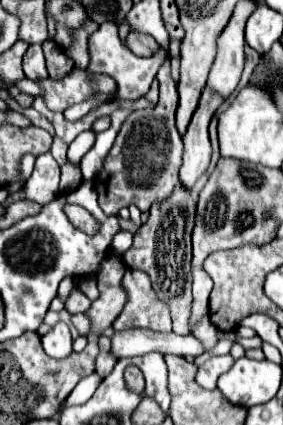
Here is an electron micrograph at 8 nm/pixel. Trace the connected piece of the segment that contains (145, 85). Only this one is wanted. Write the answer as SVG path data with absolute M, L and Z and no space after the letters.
M108 21L108 23L102 23L100 29L92 35L90 39L90 51L92 51L92 63L88 65L88 71L92 73L106 73L110 75L116 85L118 85L118 93L116 93L116 101L126 101L126 99L138 99L142 95L146 95L146 91L150 89L150 83L152 79L156 77L164 57L166 57L166 51L158 51L154 53L152 57L136 57L118 37L118 25Z

